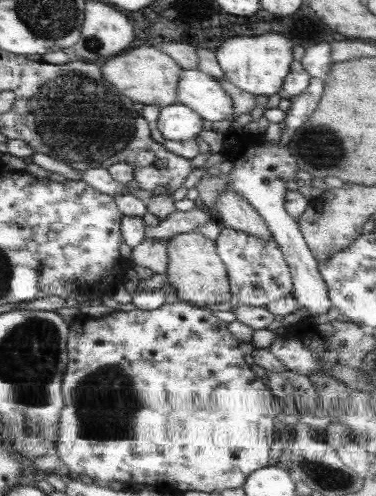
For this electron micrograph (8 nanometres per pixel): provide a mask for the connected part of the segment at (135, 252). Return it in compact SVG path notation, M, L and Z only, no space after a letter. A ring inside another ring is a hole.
M145 239L139 246L132 247L129 263L132 268L137 266L151 269L154 273L165 274L168 269L168 239Z

